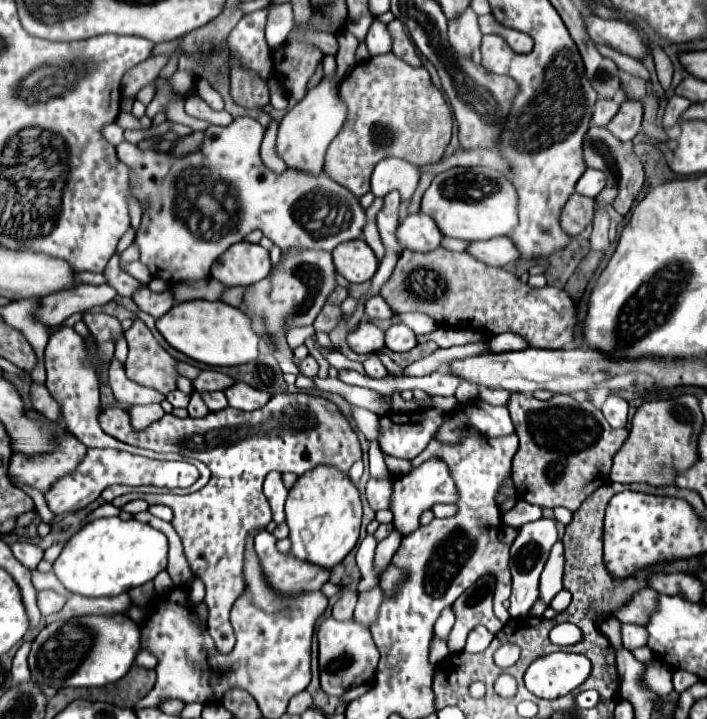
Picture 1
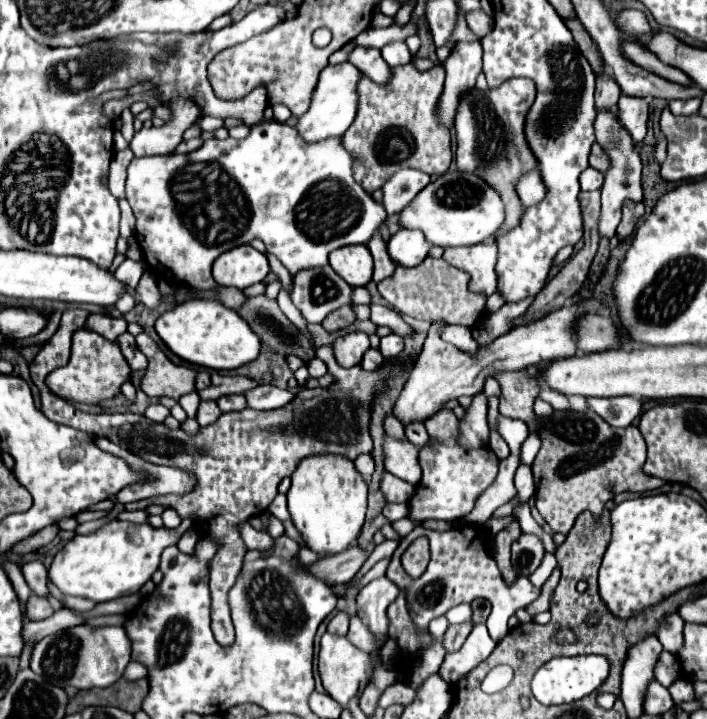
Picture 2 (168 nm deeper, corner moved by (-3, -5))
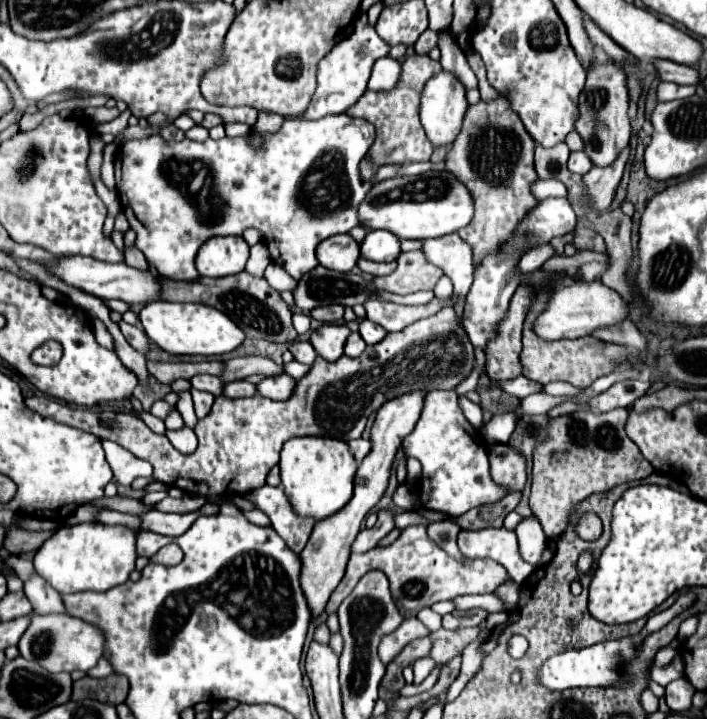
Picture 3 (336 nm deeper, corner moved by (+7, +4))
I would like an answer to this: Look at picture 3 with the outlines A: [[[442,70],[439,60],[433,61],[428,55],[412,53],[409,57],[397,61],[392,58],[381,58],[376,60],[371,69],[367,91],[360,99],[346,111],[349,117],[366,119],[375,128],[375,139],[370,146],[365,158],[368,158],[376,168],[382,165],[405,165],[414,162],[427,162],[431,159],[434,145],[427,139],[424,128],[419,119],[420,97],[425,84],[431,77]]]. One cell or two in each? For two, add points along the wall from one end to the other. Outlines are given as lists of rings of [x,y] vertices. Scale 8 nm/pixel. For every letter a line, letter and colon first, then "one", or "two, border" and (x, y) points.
A: two, border (401, 62), (399, 76), (391, 88), (378, 91), (367, 90)

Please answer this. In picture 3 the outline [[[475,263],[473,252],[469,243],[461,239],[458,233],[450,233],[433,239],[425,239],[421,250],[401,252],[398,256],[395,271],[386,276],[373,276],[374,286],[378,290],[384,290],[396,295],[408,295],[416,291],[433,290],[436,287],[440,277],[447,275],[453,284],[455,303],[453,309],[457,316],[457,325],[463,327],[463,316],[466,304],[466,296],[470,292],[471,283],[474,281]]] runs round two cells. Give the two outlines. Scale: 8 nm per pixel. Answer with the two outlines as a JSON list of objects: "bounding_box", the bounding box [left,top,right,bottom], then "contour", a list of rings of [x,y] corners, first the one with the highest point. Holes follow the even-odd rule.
[{"bounding_box":[421,232,475,330],"contour":[[[456,232],[442,237],[425,239],[421,251],[435,267],[440,267],[451,279],[454,287],[453,309],[457,316],[457,325],[465,330],[463,316],[466,296],[470,292],[475,273],[473,252],[469,243],[461,239]]]},{"bounding_box":[373,251,445,295],"contour":[[[423,251],[401,252],[395,271],[386,276],[373,276],[374,286],[396,295],[408,295],[416,291],[433,290],[440,277],[445,275],[435,267]]]}]

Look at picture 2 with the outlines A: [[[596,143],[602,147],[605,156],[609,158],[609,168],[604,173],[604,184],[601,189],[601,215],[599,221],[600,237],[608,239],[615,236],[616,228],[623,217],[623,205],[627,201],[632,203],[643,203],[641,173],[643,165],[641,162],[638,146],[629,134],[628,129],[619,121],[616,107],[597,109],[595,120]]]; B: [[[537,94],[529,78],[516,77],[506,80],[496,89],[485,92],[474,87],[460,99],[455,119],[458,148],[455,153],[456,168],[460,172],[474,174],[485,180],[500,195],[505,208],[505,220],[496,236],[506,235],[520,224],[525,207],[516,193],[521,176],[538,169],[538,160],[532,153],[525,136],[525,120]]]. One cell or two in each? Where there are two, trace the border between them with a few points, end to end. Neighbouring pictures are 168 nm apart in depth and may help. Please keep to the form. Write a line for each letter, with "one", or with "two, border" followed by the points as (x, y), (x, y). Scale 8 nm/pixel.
A: one
B: one

